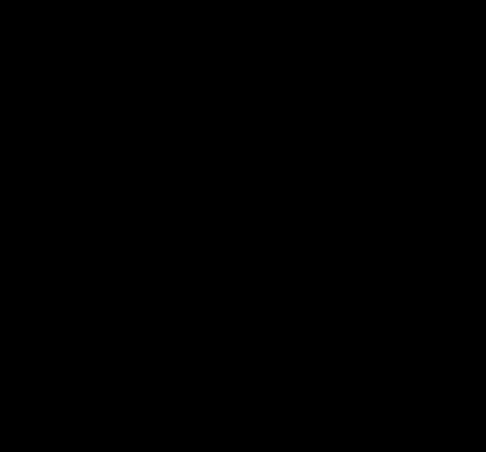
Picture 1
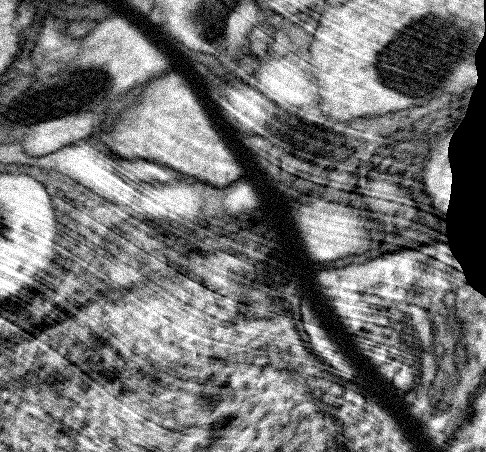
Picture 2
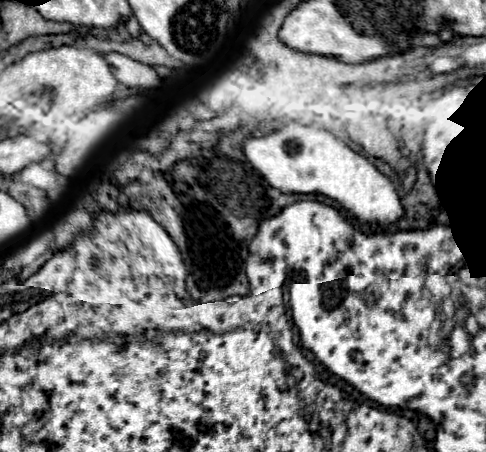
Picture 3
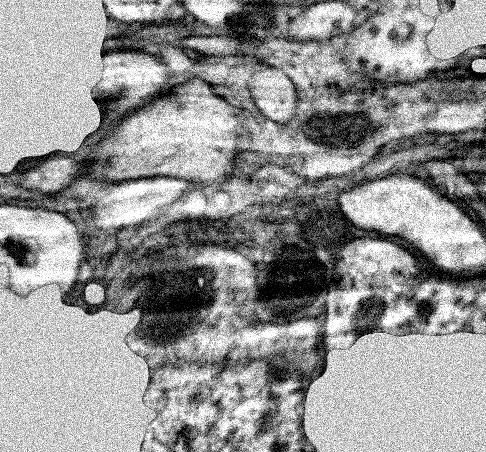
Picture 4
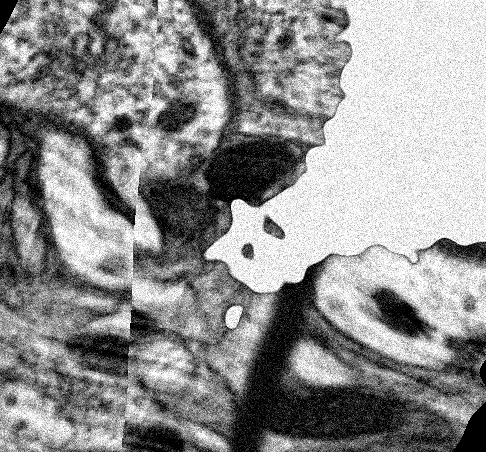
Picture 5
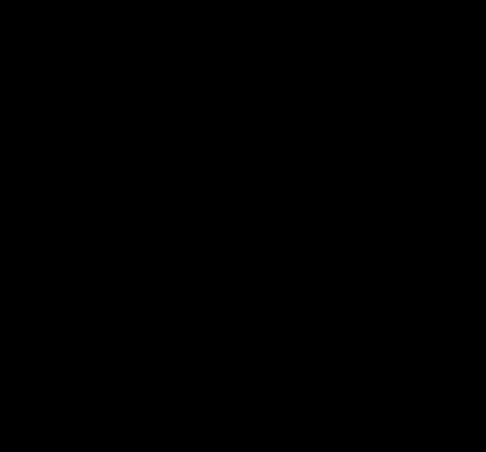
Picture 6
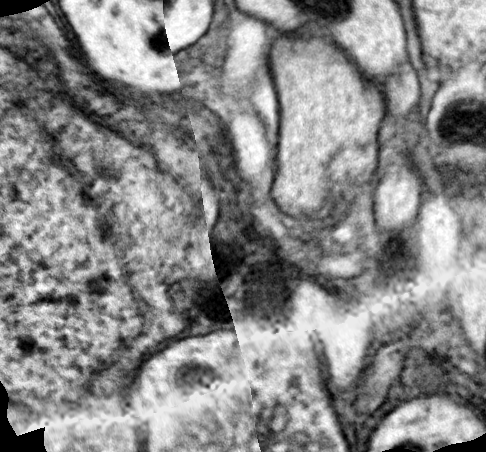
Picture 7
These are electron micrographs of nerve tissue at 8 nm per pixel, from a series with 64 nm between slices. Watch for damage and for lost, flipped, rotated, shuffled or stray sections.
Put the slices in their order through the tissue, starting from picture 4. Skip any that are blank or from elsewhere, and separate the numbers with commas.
4, 5, 3, 7, 2

